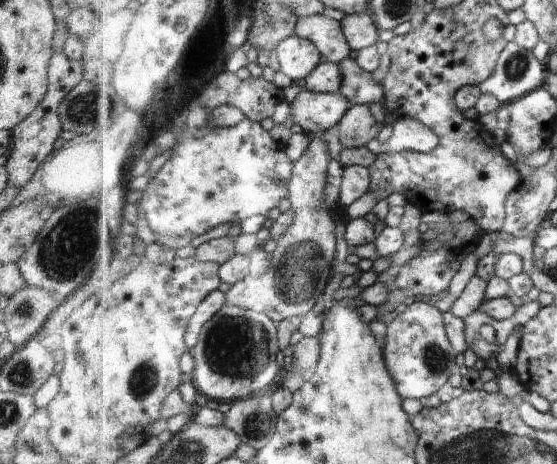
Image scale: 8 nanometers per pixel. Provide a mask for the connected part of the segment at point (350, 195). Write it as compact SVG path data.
M352 165L344 168L340 200L346 206L354 204L371 190L373 176L371 168L364 165Z

